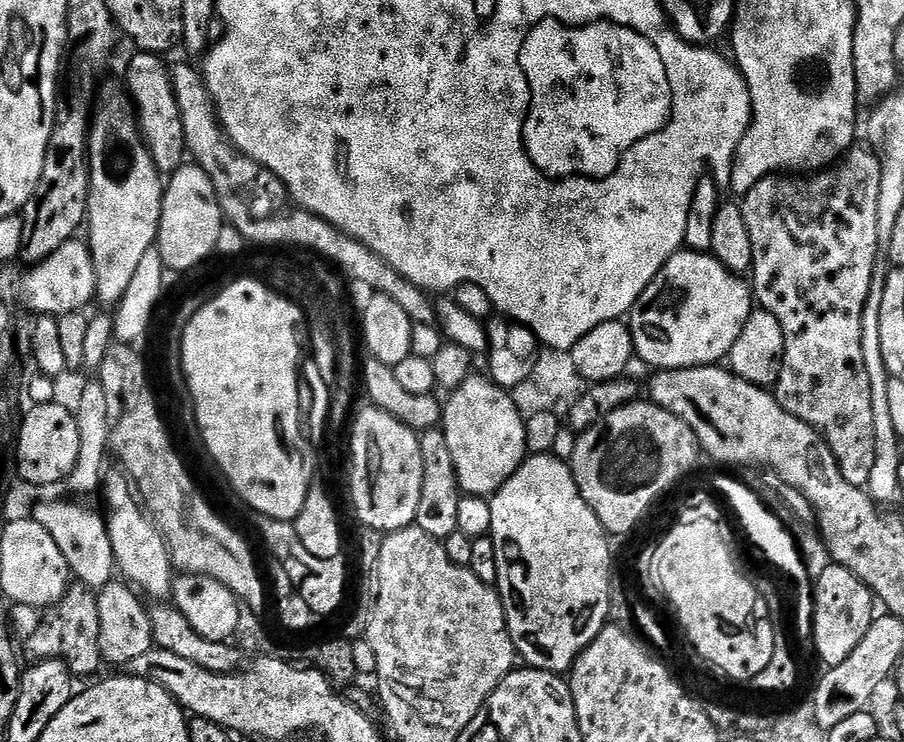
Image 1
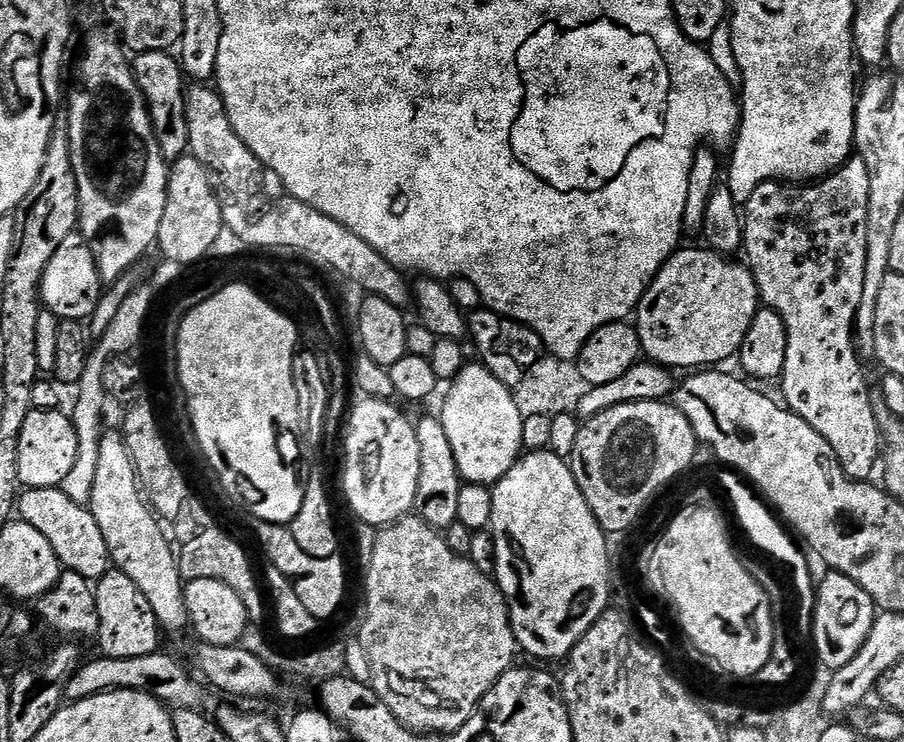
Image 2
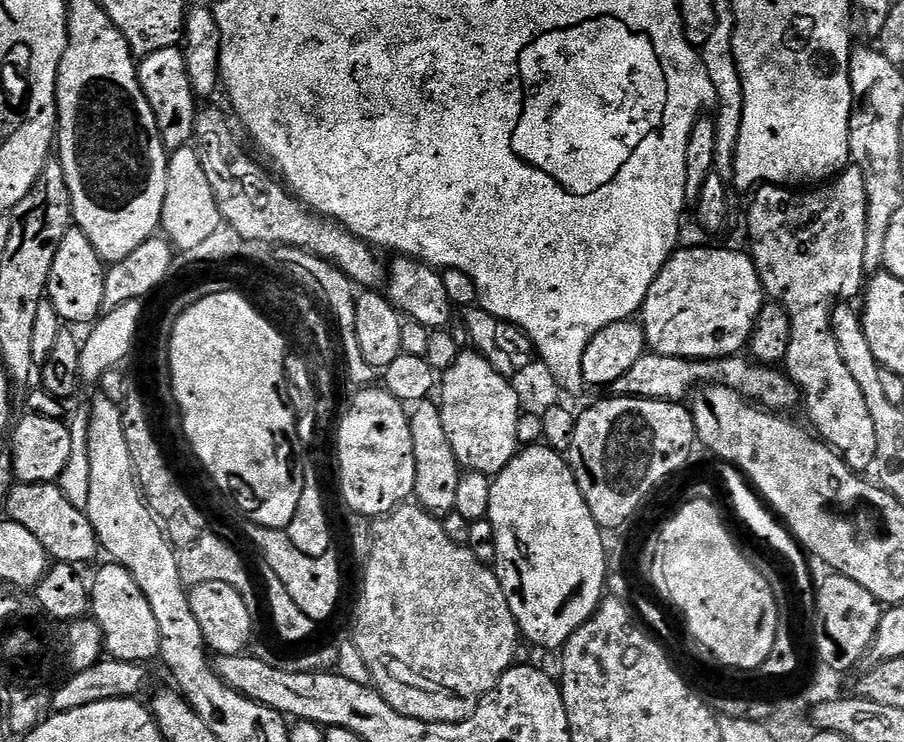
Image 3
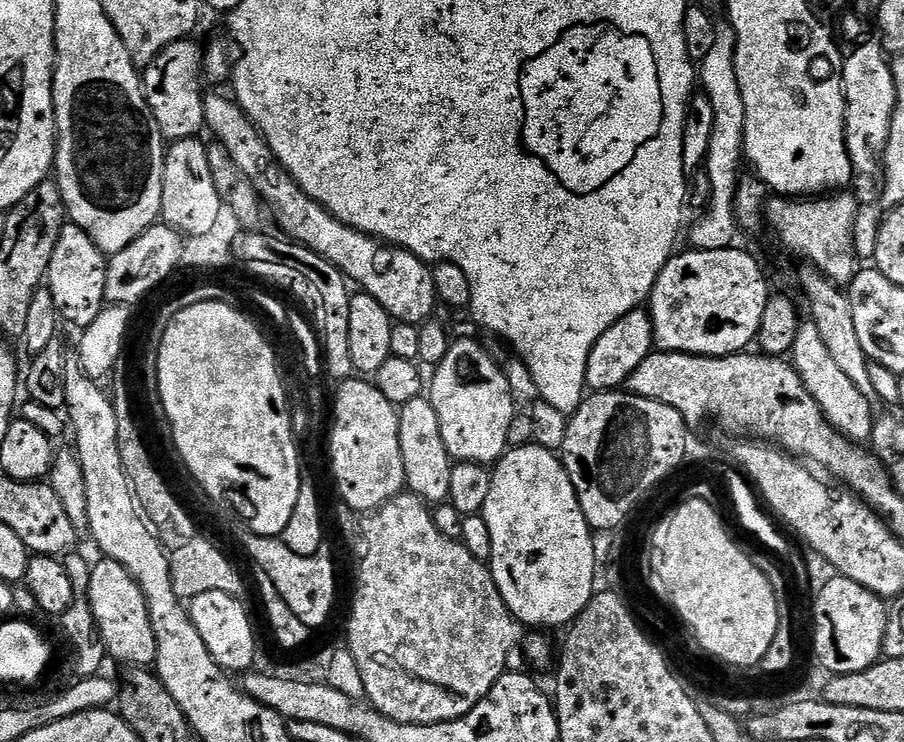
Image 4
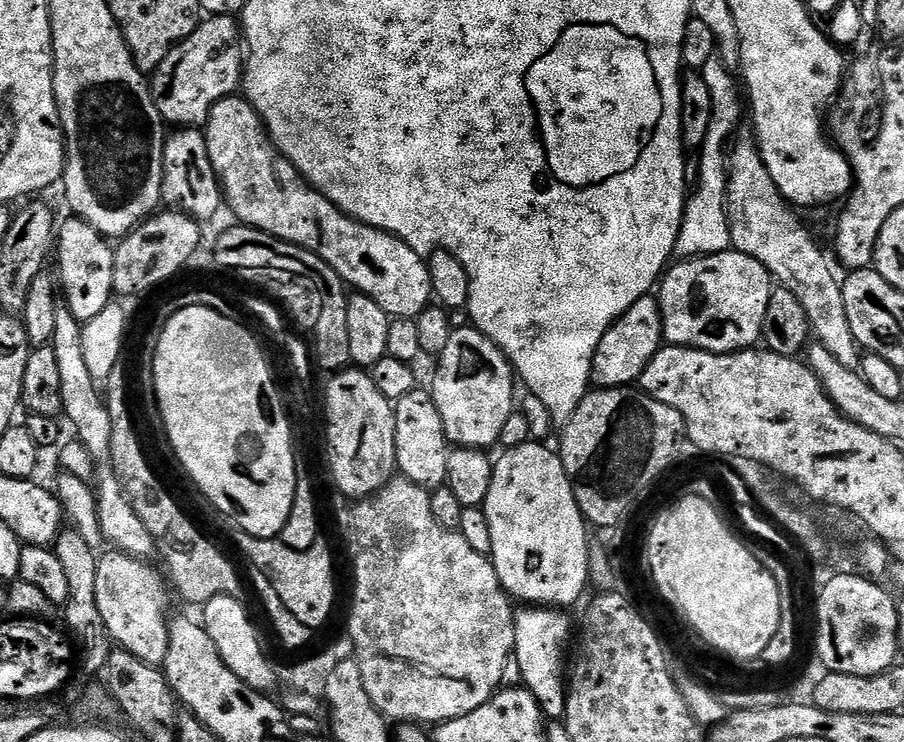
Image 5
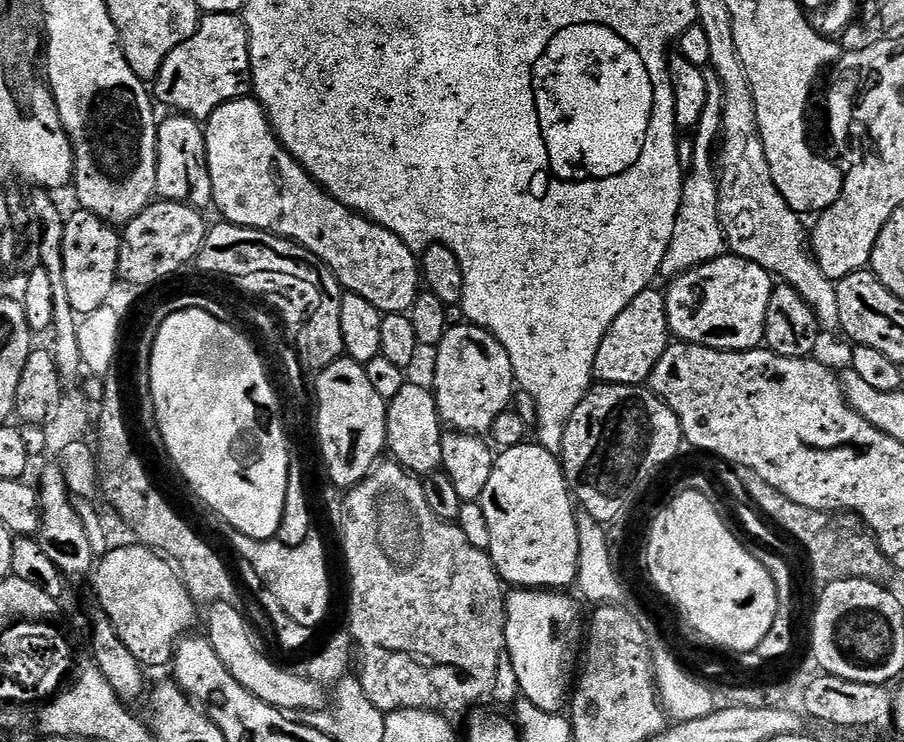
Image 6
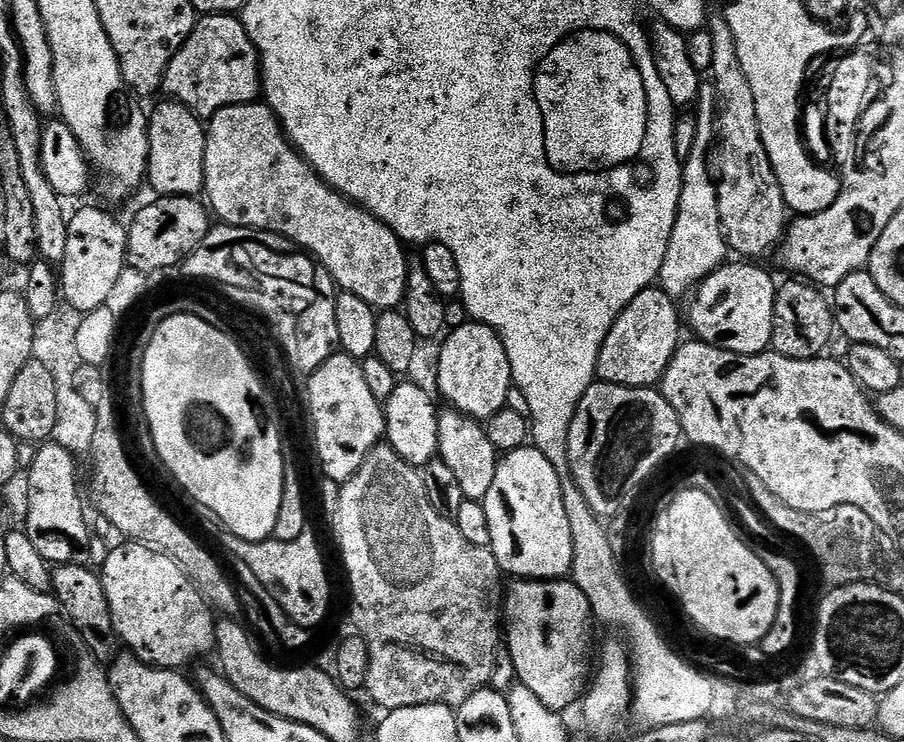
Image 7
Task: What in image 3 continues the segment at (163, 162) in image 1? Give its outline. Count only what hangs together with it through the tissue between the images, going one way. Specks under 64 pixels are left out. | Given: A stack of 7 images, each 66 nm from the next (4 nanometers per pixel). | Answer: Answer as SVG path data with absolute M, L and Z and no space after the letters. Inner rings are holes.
M179 47L158 50L143 57L138 64L140 85L156 115L160 137L169 150L185 147L196 130L198 99L192 91L193 77L187 74L185 53Z

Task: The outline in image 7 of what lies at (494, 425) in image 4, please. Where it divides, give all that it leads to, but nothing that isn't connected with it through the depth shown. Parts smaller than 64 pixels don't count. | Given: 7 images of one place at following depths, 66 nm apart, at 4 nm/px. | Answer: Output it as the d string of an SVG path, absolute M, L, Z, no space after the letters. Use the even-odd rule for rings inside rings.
M469 322L451 329L442 343L440 357L436 360L436 384L455 411L486 422L498 414L498 410L508 407L507 395L514 387L512 367L506 346L493 328Z

